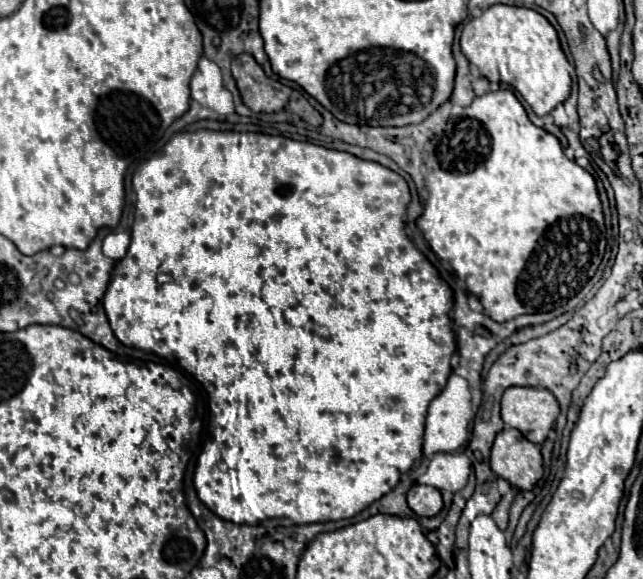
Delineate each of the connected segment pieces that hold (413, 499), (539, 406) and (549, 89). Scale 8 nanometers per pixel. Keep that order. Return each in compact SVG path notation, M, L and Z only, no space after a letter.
M415 483L409 489L407 503L419 517L433 517L443 507L441 493L437 489L433 489L433 487L429 487L429 485L419 485L419 483Z
M509 387L501 399L501 419L505 425L521 431L521 435L541 445L559 415L559 403L547 389Z
M493 5L481 17L471 19L461 33L461 51L471 65L491 83L502 81L517 89L535 115L543 117L571 93L569 61L561 49L553 25L533 9L517 5Z

